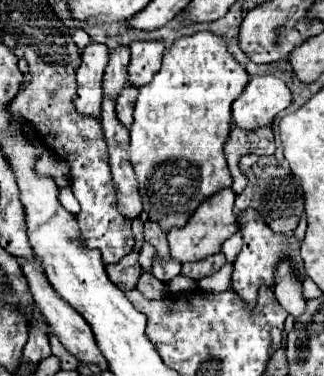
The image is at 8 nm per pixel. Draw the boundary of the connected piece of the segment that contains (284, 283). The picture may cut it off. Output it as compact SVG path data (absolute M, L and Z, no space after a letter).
M282 261L278 265L278 277L276 277L274 293L276 293L276 299L280 301L280 305L292 317L300 317L304 313L306 301L302 299L302 283L294 277L292 267L286 261Z

